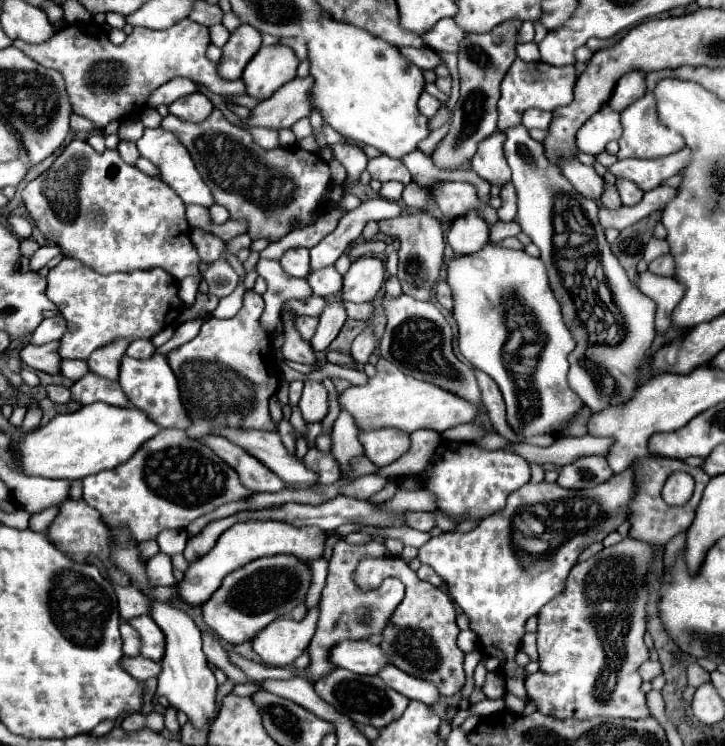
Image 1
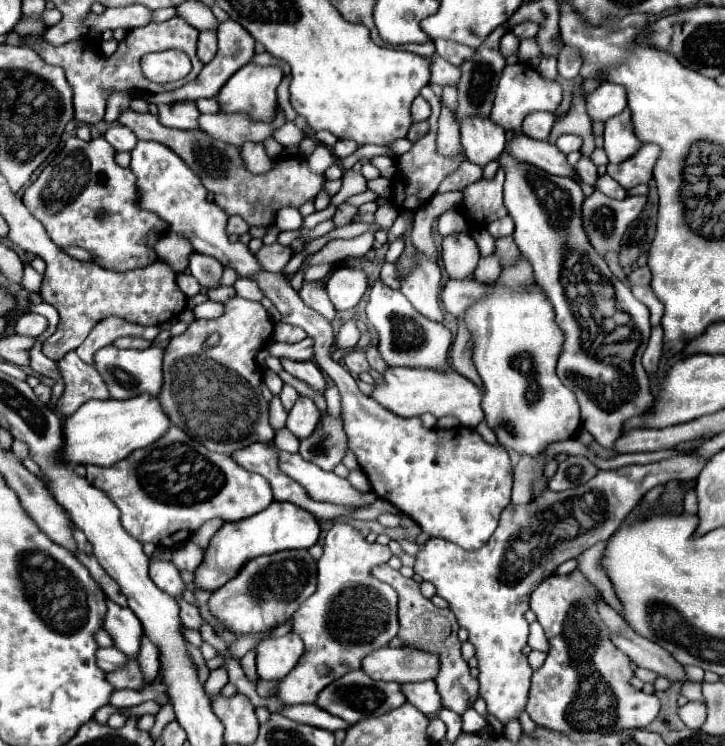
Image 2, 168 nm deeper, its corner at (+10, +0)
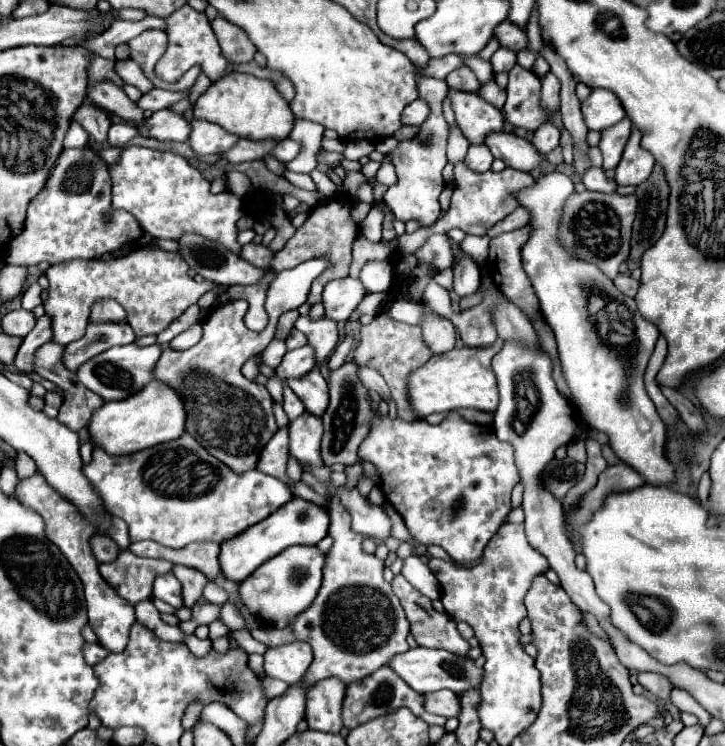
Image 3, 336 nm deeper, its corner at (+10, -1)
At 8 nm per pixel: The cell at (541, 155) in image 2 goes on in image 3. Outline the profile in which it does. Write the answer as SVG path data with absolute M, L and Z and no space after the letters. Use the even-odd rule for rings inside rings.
M491 131L485 137L485 145L491 149L493 157L501 159L513 169L533 171L543 161L543 157L537 155L537 149L527 139L521 139L511 131Z

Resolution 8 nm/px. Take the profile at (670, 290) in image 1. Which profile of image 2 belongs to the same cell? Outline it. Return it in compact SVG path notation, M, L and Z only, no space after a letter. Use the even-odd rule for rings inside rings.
M653 326L651 338L649 338L649 344L647 344L647 350L643 354L643 368L647 372L655 372L657 370L661 352L663 352L663 330L661 330L661 326Z

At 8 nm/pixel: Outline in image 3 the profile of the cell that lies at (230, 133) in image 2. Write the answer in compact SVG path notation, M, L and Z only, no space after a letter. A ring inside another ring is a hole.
M201 119L191 121L191 135L187 143L191 145L195 155L211 155L211 153L223 153L229 147L237 143L237 135L229 135L223 127L215 123L205 123Z

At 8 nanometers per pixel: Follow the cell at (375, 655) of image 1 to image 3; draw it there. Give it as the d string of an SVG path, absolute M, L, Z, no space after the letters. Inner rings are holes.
M415 647L409 649L407 653L395 655L389 661L389 667L393 667L393 671L397 671L397 675L415 691L421 693L433 693L439 689L451 689L453 693L461 695L465 691L471 689L479 689L481 687L481 679L483 679L483 667L477 667L473 659L449 653L445 649L427 649L427 647Z

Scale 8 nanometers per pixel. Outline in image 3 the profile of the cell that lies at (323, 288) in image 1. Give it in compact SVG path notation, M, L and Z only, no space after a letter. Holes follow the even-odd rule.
M305 315L305 317L299 317L295 321L295 329L299 329L307 337L309 345L315 351L317 365L325 365L339 343L337 323L327 319L327 317L313 321L313 319L309 319L309 315Z

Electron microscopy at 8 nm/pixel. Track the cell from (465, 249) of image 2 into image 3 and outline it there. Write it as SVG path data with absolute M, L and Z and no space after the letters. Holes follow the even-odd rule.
M463 257L453 265L453 275L455 275L455 283L453 283L453 291L457 293L457 297L467 297L477 293L479 285L481 285L481 275L479 275L479 267L471 257Z

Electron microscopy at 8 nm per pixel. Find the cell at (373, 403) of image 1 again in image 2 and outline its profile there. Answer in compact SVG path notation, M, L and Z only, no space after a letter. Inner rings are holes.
M387 368L381 376L383 376L383 384L375 382L371 398L401 418L423 416L423 414L433 414L435 418L453 416L463 426L471 426L471 428L475 428L483 420L483 412L481 412L483 392L457 372L445 374L445 372L417 370L417 368Z

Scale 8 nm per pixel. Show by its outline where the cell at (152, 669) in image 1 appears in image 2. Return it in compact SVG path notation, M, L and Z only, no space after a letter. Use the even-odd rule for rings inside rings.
M115 646L97 650L97 664L103 672L115 672L115 670L123 668L127 662L129 662L129 658L121 650L117 650Z

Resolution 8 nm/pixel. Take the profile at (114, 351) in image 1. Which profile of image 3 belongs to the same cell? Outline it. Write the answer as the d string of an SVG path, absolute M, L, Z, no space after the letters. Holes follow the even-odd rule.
M99 299L91 307L93 321L125 321L125 309L115 299Z

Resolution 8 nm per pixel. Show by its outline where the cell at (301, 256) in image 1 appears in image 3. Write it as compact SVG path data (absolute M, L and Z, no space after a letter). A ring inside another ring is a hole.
M247 243L241 247L239 253L241 259L245 259L247 263L261 267L261 269L269 269L269 263L273 259L273 251L269 251L265 245L255 245L255 243Z

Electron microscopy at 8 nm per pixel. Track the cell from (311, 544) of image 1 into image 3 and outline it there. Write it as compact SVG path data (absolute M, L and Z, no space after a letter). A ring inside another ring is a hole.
M293 497L281 509L277 509L269 519L263 519L259 525L253 525L249 531L243 531L233 543L221 545L221 571L227 579L241 583L257 567L261 567L271 557L279 555L291 545L317 545L329 529L329 511L323 505Z

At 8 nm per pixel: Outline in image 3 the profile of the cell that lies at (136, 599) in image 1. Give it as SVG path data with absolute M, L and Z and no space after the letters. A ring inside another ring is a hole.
M121 551L113 563L101 563L103 579L117 589L129 603L137 603L152 596L153 581L157 575L171 571L173 565L163 559L143 558L131 551Z

